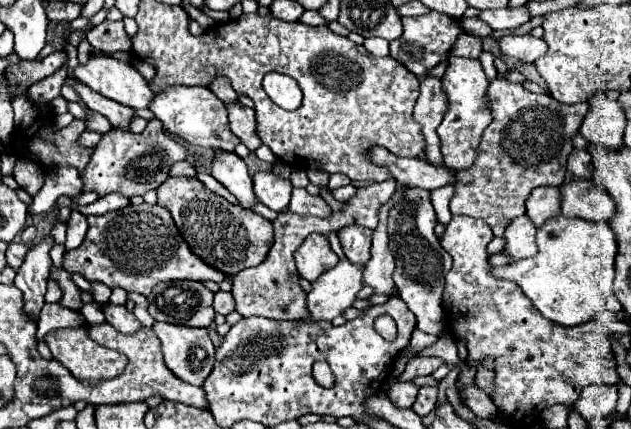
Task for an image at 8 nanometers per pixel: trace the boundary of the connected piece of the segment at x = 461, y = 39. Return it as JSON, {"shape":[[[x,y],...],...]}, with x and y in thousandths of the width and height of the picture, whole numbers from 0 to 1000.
{"shape":[[[716,42],[716,47],[719,47],[719,51],[723,51],[723,61],[729,65],[729,84],[726,84],[726,93],[719,98],[716,117],[710,121],[710,131],[758,135],[758,131],[761,131],[761,121],[764,121],[764,98],[761,98],[761,89],[751,89],[751,84],[745,84],[742,75],[735,75],[729,42]]]}

